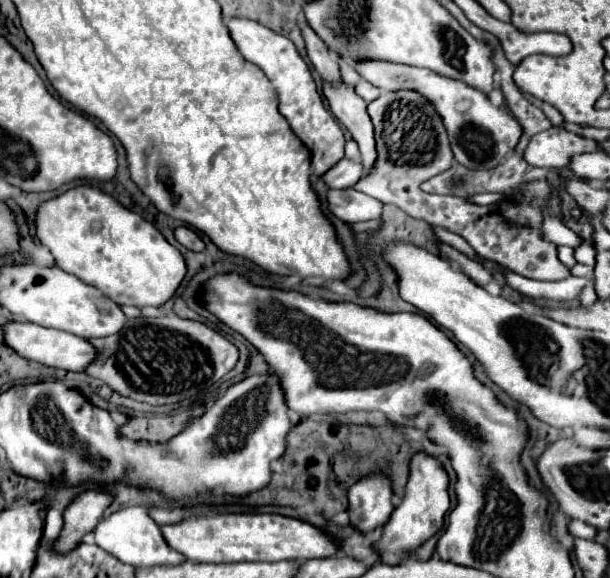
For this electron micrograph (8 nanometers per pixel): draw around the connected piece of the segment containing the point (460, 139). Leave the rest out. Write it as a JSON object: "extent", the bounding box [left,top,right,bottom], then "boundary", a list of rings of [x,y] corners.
{"extent":[354,59,522,169],"boundary":[[[376,59],[356,61],[354,69],[358,71],[358,75],[362,79],[370,81],[372,85],[376,85],[380,89],[386,89],[386,91],[410,89],[410,91],[420,93],[424,99],[428,99],[434,105],[436,113],[444,121],[454,159],[468,169],[496,167],[498,159],[502,159],[514,151],[514,147],[522,135],[522,125],[512,113],[492,105],[488,95],[484,95],[482,91],[478,91],[458,79],[442,77],[430,69],[388,63],[388,61],[376,61]]]}

